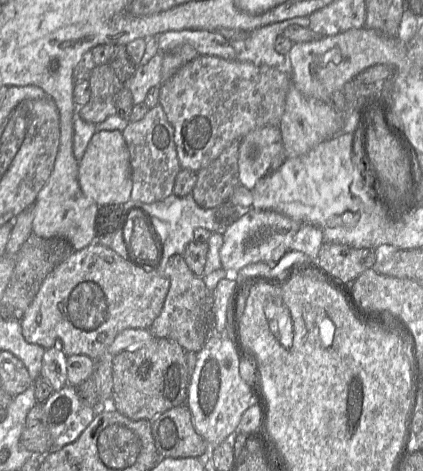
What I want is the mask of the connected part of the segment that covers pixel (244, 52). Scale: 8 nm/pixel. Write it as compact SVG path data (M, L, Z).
M303 16L276 22L249 32L244 39L230 41L236 53L235 60L251 62L255 65L267 65L286 71L291 75L291 64L288 54L279 54L274 49L276 39L290 25L308 27L309 18Z

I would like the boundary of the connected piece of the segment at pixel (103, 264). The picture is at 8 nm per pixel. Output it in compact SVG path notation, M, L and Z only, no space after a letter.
M93 242L86 248L74 251L44 280L20 320L22 334L28 343L44 349L59 347L66 356L86 355L97 362L110 357L108 348L121 331L129 328L149 329L161 313L169 287L169 279L157 269L137 267L111 248Z

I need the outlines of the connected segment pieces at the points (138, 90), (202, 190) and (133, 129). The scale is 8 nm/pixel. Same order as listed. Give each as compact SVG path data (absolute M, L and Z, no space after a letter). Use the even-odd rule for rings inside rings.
M163 53L153 56L146 64L136 67L133 77L124 85L132 94L134 104L142 104L148 91L159 87L162 83L162 57Z
M239 141L228 146L214 161L196 172L197 182L192 197L202 208L211 209L227 202L240 185L238 167Z
M161 105L148 110L143 119L129 122L122 131L131 166L131 200L145 204L164 200L173 194L177 174L182 169L178 160L174 129Z

